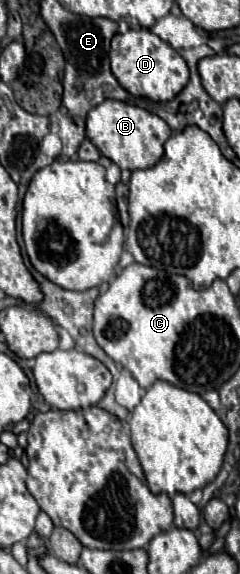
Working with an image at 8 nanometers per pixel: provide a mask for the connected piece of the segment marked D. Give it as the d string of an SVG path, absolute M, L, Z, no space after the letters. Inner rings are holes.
M147 28L129 30L127 34L115 34L111 40L111 72L119 80L119 84L133 96L149 98L153 102L167 102L173 100L179 90L185 88L189 70L185 60L173 50L167 42L155 36Z

